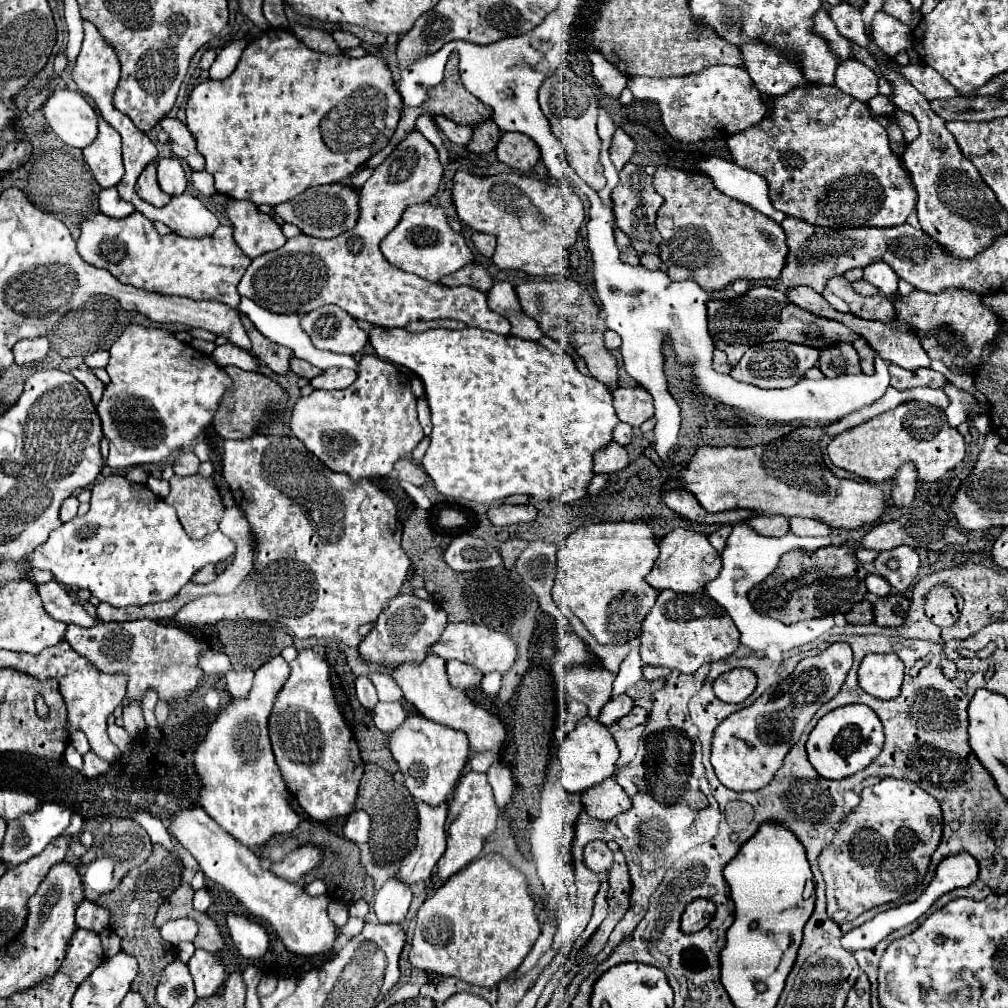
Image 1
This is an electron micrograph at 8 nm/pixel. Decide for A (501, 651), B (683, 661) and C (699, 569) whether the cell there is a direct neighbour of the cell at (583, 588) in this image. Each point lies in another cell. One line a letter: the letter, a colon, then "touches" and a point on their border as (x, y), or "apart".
A: apart
B: touches (648, 613)
C: touches (651, 568)

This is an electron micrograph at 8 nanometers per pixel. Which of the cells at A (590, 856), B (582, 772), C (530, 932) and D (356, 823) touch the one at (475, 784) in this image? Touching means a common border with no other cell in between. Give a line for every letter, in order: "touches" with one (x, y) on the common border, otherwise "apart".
A: apart
B: apart
C: touches (455, 872)
D: apart

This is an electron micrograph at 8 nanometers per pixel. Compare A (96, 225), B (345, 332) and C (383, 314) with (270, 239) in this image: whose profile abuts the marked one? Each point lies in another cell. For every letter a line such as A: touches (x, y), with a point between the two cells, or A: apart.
A: touches (239, 244)
B: apart
C: touches (270, 250)

